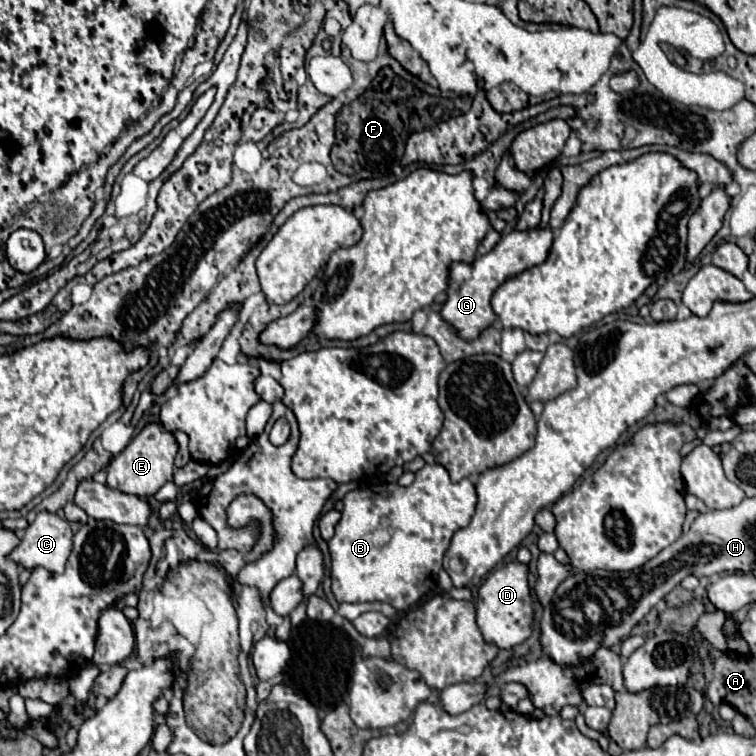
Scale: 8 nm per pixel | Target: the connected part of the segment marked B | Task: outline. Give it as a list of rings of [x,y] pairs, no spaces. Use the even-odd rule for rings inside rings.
[[[434,463],[424,465],[420,471],[416,471],[416,479],[408,487],[400,487],[398,483],[382,483],[366,489],[354,489],[344,495],[342,503],[342,517],[336,523],[334,537],[328,541],[328,551],[332,557],[332,593],[336,601],[382,601],[402,613],[424,599],[436,587],[446,547],[450,545],[454,531],[470,523],[476,507],[476,495],[474,483],[470,479],[452,483],[448,471],[442,465]]]

